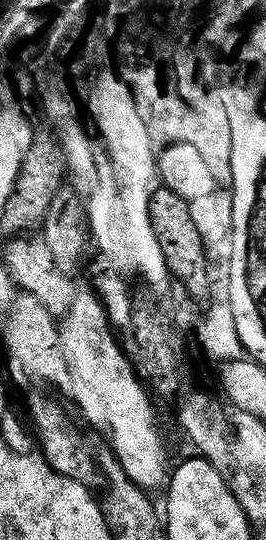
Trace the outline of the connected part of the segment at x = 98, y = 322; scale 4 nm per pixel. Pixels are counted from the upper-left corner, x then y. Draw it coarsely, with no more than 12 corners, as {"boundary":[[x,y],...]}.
{"boundary":[[104,307],[65,323],[68,389],[142,490],[166,481],[153,406]]}

